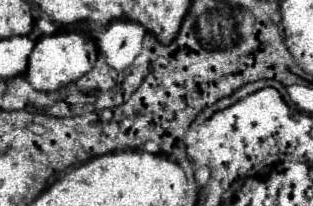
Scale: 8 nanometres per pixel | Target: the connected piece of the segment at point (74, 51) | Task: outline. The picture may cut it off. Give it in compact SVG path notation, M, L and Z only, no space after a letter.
M53 33L37 39L35 49L29 55L29 83L37 91L57 91L59 85L67 85L83 77L97 61L99 47L91 35L85 33Z

